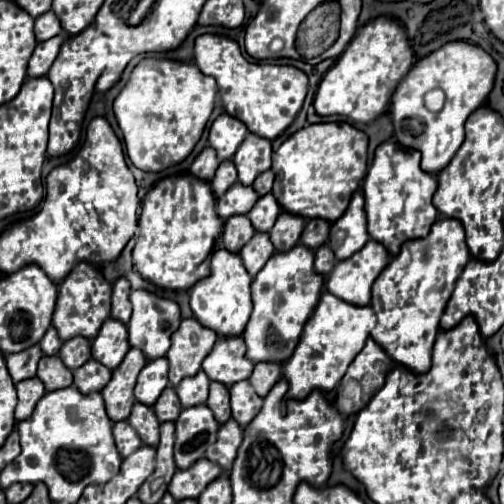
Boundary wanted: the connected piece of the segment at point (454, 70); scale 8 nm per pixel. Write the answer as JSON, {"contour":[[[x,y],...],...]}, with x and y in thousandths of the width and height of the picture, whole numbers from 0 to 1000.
{"contour":[[[887,83],[847,115],[823,123],[812,147],[792,163],[776,194],[776,238],[784,274],[808,294],[839,306],[839,337],[851,345],[875,341],[911,290],[919,286],[919,246],[935,222],[962,206],[978,175],[986,127],[950,91],[931,83]]]}

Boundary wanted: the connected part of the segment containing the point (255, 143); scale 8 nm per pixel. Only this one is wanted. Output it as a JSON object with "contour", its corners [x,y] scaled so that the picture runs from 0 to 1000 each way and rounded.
{"contour":[[[490,266],[474,298],[462,310],[462,321],[474,341],[474,361],[494,369],[502,357],[538,333],[538,282],[510,266]]]}

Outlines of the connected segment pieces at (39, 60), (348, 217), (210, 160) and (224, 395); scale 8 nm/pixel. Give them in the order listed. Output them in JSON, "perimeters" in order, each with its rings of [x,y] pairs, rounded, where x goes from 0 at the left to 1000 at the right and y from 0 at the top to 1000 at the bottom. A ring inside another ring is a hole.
{"perimeters":[[[[109,71],[93,83],[77,83],[62,119],[58,119],[58,135],[54,135],[54,147],[73,155],[73,151],[89,151],[101,135],[101,127],[109,123],[113,107],[117,107],[117,95],[125,87],[125,71]]],[[[704,381],[685,425],[657,446],[651,484],[673,516],[685,516],[696,504],[704,504],[708,496],[716,496],[728,476],[732,476],[732,464],[728,464],[724,417],[720,417],[720,385]],[[669,456],[685,456],[685,464],[688,464],[677,484],[669,484],[669,476],[665,476]]],[[[411,290],[411,294],[403,294],[403,302],[383,317],[383,325],[379,325],[379,345],[391,349],[391,353],[399,353],[399,357],[411,357],[411,361],[415,361],[415,357],[427,349],[431,329],[435,329],[435,317],[431,317],[431,310],[427,310],[427,298],[423,298],[419,290]]],[[[419,758],[415,790],[411,790],[411,806],[419,810],[419,817],[427,821],[427,833],[431,833],[435,841],[450,837],[450,833],[458,829],[454,774],[450,774],[450,766],[442,766],[438,758]]]]}

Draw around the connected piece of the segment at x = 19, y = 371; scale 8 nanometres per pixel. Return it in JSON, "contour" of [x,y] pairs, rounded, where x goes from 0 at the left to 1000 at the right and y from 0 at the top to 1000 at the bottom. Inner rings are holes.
{"contour":[[[69,683],[46,698],[34,698],[34,702],[18,702],[10,710],[14,718],[14,730],[18,730],[18,742],[26,750],[26,758],[42,758],[42,754],[54,754],[54,750],[65,750],[69,738],[73,738],[73,718],[77,710],[85,706],[81,690]]]}

